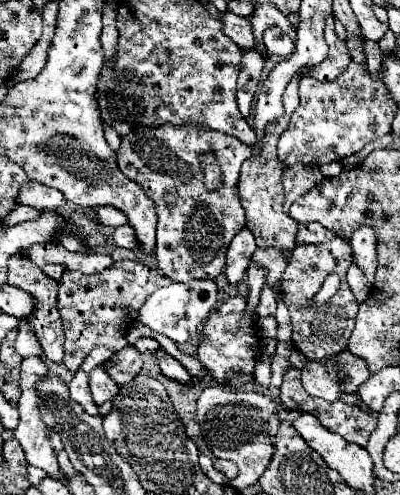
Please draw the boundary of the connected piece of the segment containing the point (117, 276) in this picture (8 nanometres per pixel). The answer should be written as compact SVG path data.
M115 261L109 269L103 273L83 275L77 271L65 271L59 281L59 293L57 293L57 309L63 319L63 331L65 331L65 357L63 365L69 369L69 373L75 373L81 363L85 361L87 353L91 353L95 347L103 345L111 351L121 351L127 347L127 329L137 317L139 307L143 301L161 285L169 285L171 279L161 275L155 269L149 269L143 263L137 261Z

